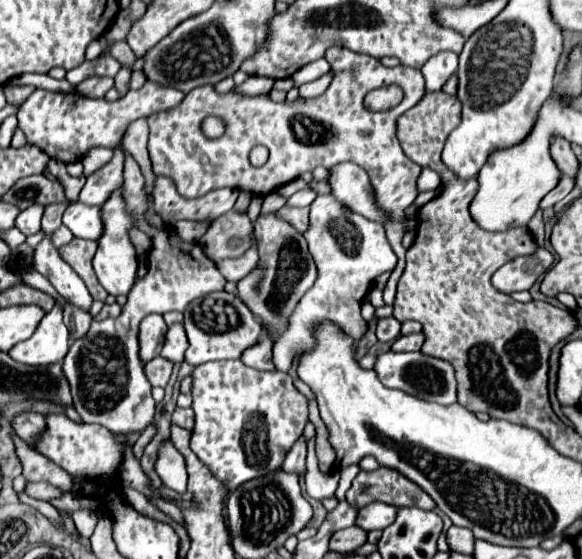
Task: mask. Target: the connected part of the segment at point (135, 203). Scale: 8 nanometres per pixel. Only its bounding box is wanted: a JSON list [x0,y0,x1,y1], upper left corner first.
[63,153,225,433]

